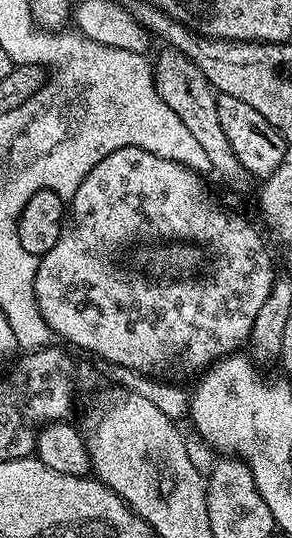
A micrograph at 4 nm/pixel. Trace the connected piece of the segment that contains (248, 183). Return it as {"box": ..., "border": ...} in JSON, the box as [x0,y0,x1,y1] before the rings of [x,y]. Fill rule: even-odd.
{"box":[154,48,254,194],"border":[[[166,48],[162,52],[154,66],[155,73],[160,75],[162,83],[158,86],[158,92],[162,100],[179,116],[186,128],[194,133],[194,138],[205,149],[206,156],[210,159],[211,171],[220,177],[221,182],[238,194],[248,193],[252,188],[254,178],[245,168],[245,165],[238,160],[238,156],[234,155],[230,140],[227,139],[226,132],[222,131],[215,90],[212,89],[201,70],[192,61],[185,59],[183,61],[184,70],[174,72],[175,51]],[[162,80],[168,86],[164,86]]]}

